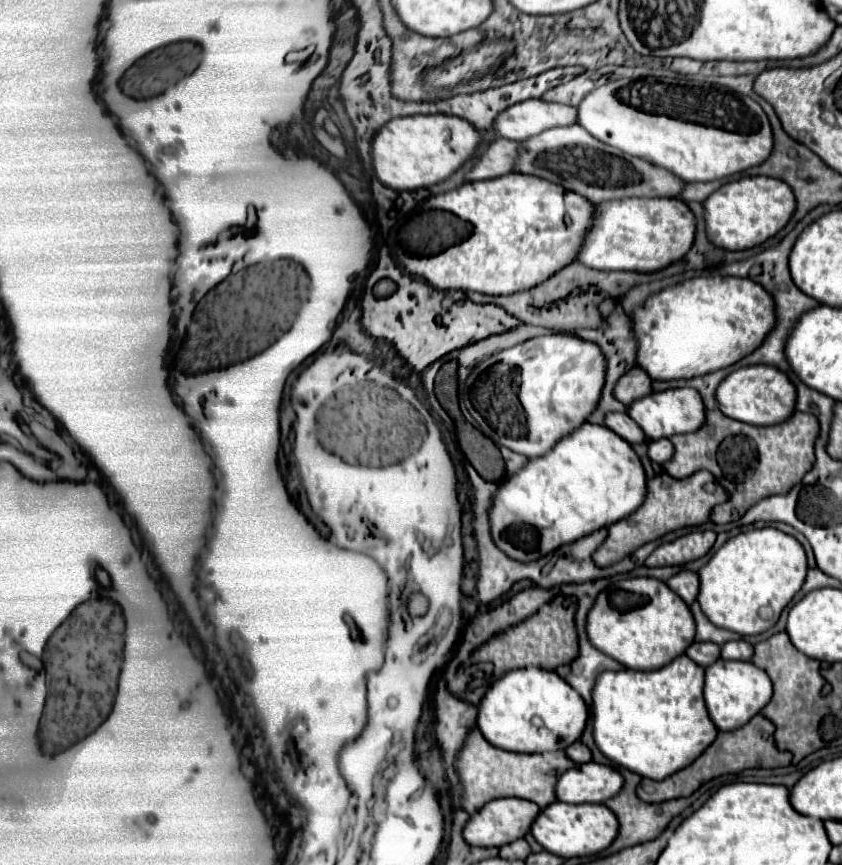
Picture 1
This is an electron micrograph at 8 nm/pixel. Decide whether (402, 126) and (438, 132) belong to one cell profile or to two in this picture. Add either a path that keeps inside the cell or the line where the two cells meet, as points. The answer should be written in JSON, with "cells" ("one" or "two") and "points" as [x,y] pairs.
{"cells":"one","points":[[404,124]]}

